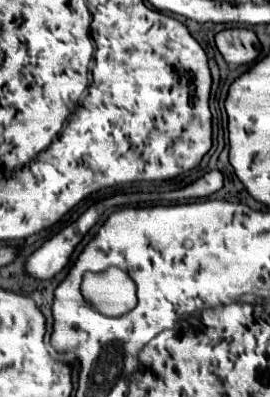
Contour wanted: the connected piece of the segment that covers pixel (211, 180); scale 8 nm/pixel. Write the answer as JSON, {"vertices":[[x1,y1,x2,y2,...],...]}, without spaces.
{"vertices":[[209,171,195,183,183,187,183,199,203,199,213,195,223,187,223,175,219,171]]}

